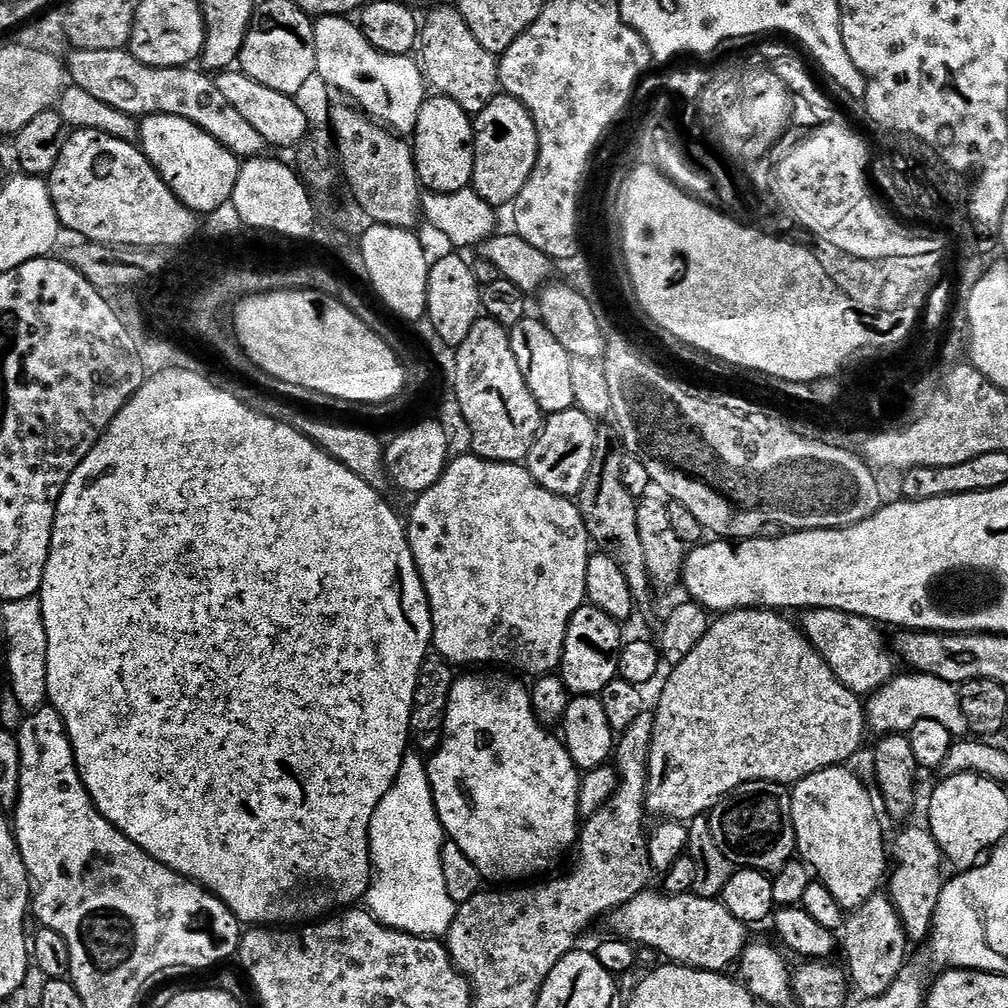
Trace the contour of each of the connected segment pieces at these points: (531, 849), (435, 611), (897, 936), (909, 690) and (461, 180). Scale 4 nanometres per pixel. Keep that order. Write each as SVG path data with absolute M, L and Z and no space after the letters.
M464 676L453 679L446 722L444 723L444 740L440 743L439 752L427 761L428 777L432 787L432 797L440 825L444 827L447 839L470 858L470 862L479 870L481 877L488 880L508 880L504 882L524 882L536 878L539 872L548 872L568 851L575 849L582 827L580 814L580 786L582 773L576 763L570 758L559 739L552 737L553 733L543 724L536 721L532 709L532 698L527 687L523 688L516 680L507 680L504 676Z
M475 454L460 456L451 461L443 474L426 491L419 493L412 504L412 513L406 516L408 545L432 611L432 648L448 661L456 664L509 664L531 678L539 678L555 673L560 667L564 653L568 623L579 608L586 603L586 570L590 555L588 531L579 507L567 496L555 496L529 474L523 463L499 464L496 460L483 460Z
M887 895L871 896L865 904L855 909L845 919L842 929L842 952L846 971L853 989L860 991L863 999L878 998L894 986L898 974L905 968L904 955L908 952L910 941L904 932L896 907Z
M930 674L897 675L889 684L873 692L866 700L866 724L877 732L877 737L887 738L897 734L911 733L912 727L920 720L933 720L946 730L953 738L964 738L969 735L968 719L962 710L962 702L957 685L942 682Z
M436 94L425 99L422 110L418 114L418 122L414 133L414 155L416 158L416 173L420 175L421 185L429 193L434 192L461 192L464 188L469 187L472 182L472 171L474 170L474 124L470 119L469 113L458 106L450 98Z

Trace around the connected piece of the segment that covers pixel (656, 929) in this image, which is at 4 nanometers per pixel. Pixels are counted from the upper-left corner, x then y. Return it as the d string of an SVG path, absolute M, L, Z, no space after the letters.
M652 891L639 892L630 902L611 913L612 928L616 931L613 933L619 939L641 949L649 948L665 956L665 961L703 972L723 973L739 961L749 939L749 929L726 910L723 902L695 894L670 896Z

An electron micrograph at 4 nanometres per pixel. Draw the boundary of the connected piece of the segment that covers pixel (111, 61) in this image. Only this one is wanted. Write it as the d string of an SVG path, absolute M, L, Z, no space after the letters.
M119 48L118 50L76 50L71 53L72 57L67 57L66 63L71 83L77 88L86 90L86 94L91 94L93 98L106 102L106 106L114 106L114 110L122 110L126 114L143 118L145 116L177 116L178 118L186 118L186 122L194 122L206 134L210 134L210 138L214 138L226 150L230 150L237 158L260 158L265 155L266 145L262 134L258 134L258 130L254 130L254 126L250 126L250 122L246 122L246 118L242 118L242 114L238 114L238 110L234 110L234 106L230 106L230 102L226 102L226 98L222 95L222 90L218 90L215 79L207 71L199 70L195 72L195 67L186 68L155 68L154 66L146 66L138 57L132 55L131 51Z

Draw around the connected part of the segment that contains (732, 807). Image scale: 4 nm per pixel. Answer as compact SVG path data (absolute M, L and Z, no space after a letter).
M765 784L745 786L736 789L731 796L721 800L710 813L710 823L714 842L730 858L737 869L753 868L765 874L775 874L797 855L796 835L792 825L792 794L783 784Z

